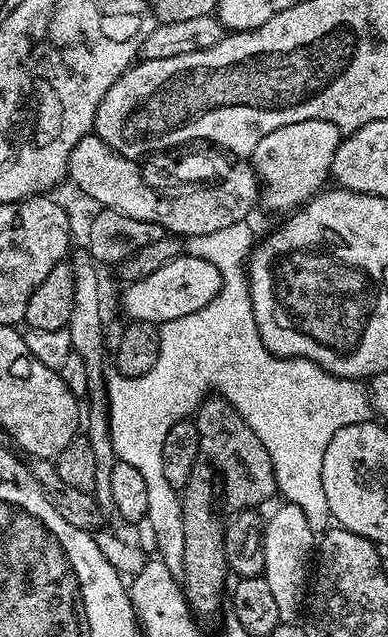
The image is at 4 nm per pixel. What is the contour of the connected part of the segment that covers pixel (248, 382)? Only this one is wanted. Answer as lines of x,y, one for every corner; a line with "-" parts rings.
244,220
240,223
231,223
228,227
223,227
220,231
211,231
208,235
191,237
185,242
184,249
189,256
204,259
218,268
222,276
222,290
212,299
212,303
208,303
200,311
196,311
192,315
184,315
180,319
166,321
161,325
162,355
159,357
156,367
152,367
152,371
148,371
143,377
125,377
122,373
114,371
106,378
106,403
110,410
110,434
112,435
114,456
117,460
128,463
131,467
136,467
136,471
140,471
140,476
144,478
144,484
148,486
148,511
146,512
146,519
151,521
152,530
156,533
156,553
175,575
181,574
182,564
184,563
184,519
182,518
182,498
179,490
174,489
172,483
168,483
168,479
164,479
164,439
167,437
168,431
172,431
172,427
176,427
176,423
187,420
197,410
198,406
207,397
211,396
212,391
215,394
225,397
226,402
244,419
244,423
248,423
248,427
252,427
252,431
256,431
260,443
264,443
264,451
268,451
268,459
272,459
272,467
276,475
276,483
278,484
278,493
282,497
281,500
287,505
300,507
300,511
304,511
304,516
308,519
308,527
312,527
312,531
316,535
325,533
332,525
328,498
324,495
322,464
324,463
324,451
328,451
328,443
332,443
334,429
330,427
325,429
322,426
321,419
318,418
318,413
322,413
322,417
326,420
326,423
332,423
336,419
342,419
342,415
338,417
338,377
333,377
332,374
325,373
316,363
312,363
308,359
304,359
303,357
277,357
275,353
268,351
268,347
264,347
264,343
260,339
260,331
256,327
254,304
250,298
247,259
256,244
254,229
250,224
251,222
249,220

